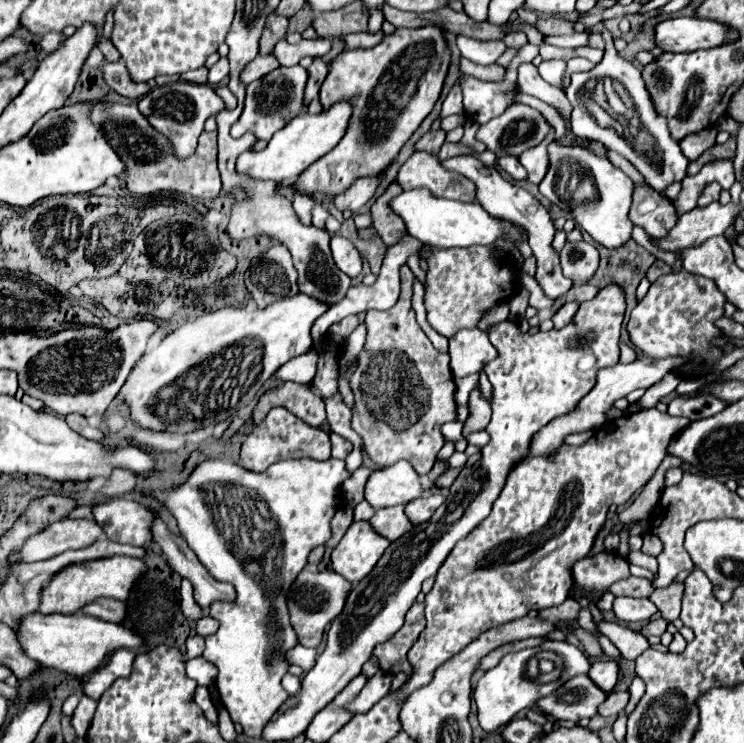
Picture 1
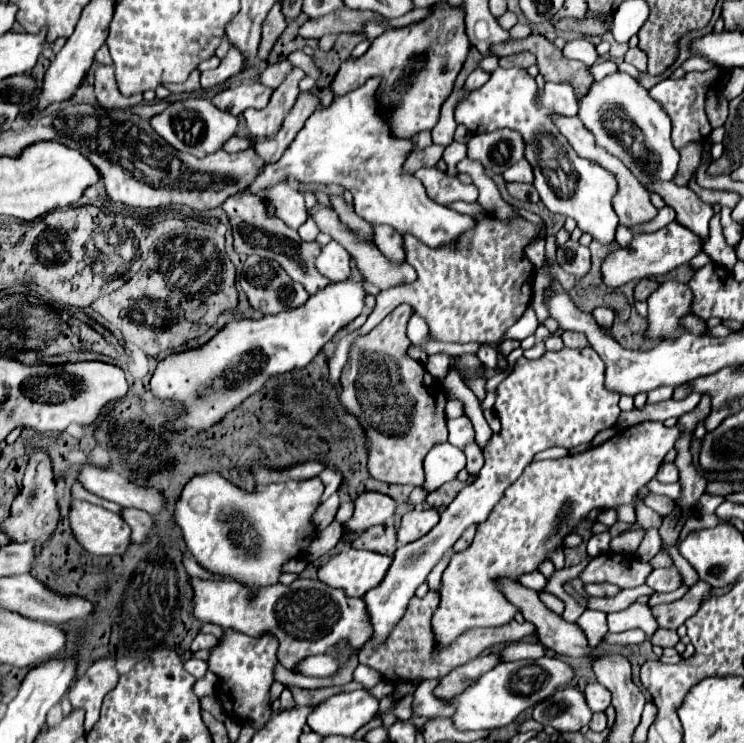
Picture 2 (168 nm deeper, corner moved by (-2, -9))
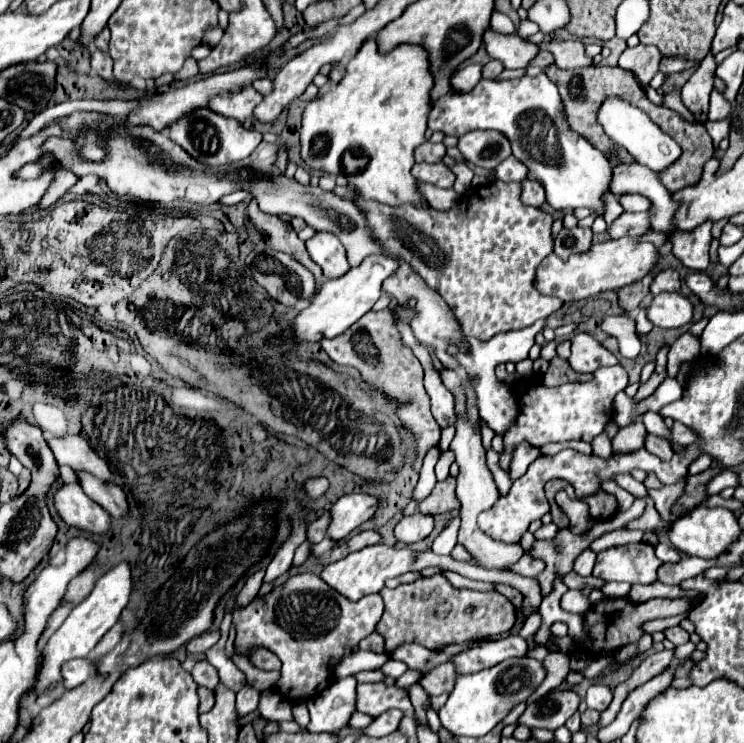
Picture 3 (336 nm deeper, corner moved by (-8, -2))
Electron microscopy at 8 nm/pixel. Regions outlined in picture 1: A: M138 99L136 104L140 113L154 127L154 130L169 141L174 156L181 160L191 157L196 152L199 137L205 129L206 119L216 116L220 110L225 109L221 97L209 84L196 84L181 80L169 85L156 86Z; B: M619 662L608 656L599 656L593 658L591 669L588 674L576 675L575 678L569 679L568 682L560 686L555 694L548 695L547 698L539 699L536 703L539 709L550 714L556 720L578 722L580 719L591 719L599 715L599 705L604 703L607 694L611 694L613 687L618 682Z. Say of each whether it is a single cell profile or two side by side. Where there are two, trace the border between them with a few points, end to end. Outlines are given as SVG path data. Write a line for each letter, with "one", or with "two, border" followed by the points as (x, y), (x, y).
A: one
B: two, border (588, 674), (587, 676), (607, 693)

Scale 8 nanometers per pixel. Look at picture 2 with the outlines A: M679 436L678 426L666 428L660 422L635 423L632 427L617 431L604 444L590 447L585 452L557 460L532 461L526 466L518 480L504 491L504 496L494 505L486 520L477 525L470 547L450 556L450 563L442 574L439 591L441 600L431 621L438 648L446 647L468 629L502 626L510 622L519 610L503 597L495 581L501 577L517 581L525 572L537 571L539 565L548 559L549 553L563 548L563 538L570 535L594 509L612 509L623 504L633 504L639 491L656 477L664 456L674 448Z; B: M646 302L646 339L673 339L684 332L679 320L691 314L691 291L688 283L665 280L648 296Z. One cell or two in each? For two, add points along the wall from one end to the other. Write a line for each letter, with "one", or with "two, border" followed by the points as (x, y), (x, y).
A: one
B: one

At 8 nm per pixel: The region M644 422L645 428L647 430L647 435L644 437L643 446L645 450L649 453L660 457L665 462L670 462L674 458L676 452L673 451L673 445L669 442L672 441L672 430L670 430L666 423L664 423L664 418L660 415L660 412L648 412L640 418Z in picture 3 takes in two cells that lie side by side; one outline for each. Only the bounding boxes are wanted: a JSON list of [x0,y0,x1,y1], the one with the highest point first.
[[640,412,672,441],[643,433,676,462]]

